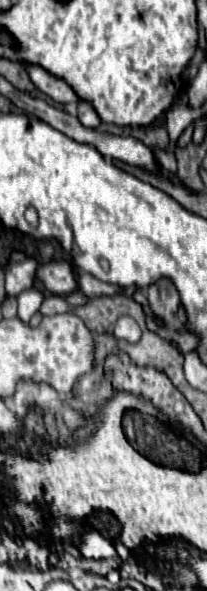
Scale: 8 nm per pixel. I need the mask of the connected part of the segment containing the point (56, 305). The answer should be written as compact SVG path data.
M48 297L42 303L42 313L44 315L54 315L54 313L68 313L70 305L62 297Z

